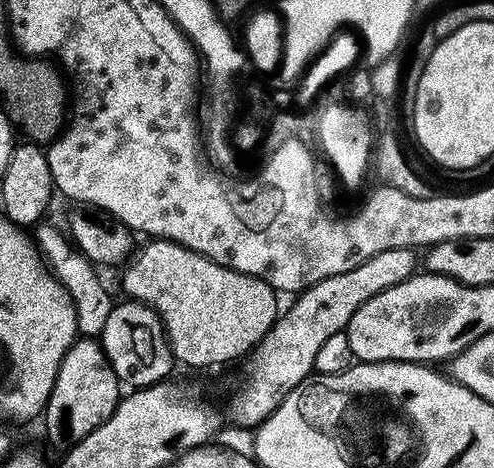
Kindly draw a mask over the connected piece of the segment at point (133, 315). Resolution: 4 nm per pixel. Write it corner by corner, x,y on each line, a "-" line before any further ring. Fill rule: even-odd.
136,301
118,302
99,336
100,345
122,384
133,389
149,387
170,378
169,370
175,367
175,360
169,343
165,339
165,328
161,319
143,303

